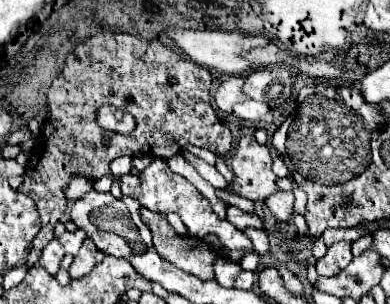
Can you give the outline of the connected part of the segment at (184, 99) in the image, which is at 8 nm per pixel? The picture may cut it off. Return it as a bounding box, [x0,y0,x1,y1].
[18,33,230,265]

